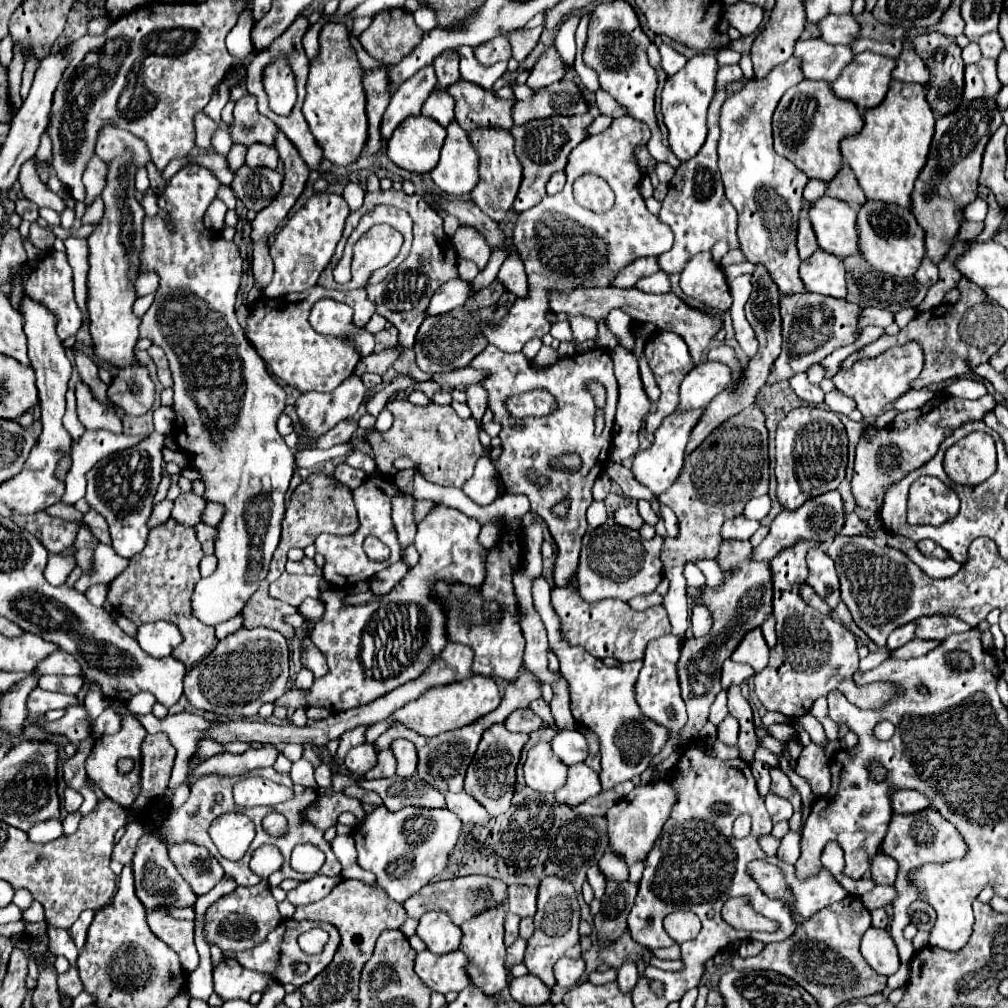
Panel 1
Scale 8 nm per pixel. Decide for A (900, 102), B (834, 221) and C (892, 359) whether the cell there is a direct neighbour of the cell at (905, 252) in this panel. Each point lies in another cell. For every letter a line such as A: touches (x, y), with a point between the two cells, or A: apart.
A: touches (890, 203)
B: touches (857, 231)
C: apart

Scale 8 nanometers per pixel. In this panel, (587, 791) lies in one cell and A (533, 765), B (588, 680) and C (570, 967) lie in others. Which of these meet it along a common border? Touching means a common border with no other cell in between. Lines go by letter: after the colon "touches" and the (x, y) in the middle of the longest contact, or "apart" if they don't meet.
A: touches (565, 780)
B: touches (600, 782)
C: apart

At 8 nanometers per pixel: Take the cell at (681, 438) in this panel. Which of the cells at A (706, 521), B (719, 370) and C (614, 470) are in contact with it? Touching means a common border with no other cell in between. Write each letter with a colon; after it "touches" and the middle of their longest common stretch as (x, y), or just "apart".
A: touches (676, 477)
B: touches (691, 409)
C: touches (643, 484)

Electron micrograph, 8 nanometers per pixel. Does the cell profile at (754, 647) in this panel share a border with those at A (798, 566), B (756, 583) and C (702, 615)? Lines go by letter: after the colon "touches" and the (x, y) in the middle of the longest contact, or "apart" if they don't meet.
A: touches (766, 663)
B: touches (743, 638)
C: apart

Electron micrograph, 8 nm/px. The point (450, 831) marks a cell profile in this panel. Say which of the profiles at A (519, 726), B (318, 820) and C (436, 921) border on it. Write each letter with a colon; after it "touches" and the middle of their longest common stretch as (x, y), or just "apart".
A: apart
B: touches (361, 822)
C: apart

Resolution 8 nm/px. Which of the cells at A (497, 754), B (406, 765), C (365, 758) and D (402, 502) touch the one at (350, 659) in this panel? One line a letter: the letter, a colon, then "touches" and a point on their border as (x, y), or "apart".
A: apart
B: apart
C: apart
D: touches (415, 533)

